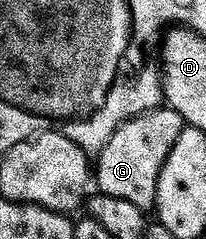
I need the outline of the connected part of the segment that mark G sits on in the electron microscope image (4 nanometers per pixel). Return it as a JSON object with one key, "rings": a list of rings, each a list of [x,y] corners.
{"rings":[[[161,106],[153,111],[145,112],[134,120],[127,120],[118,131],[111,136],[105,148],[101,148],[94,160],[94,184],[97,189],[111,196],[126,198],[126,202],[134,202],[134,206],[148,210],[156,203],[156,179],[178,138],[180,131],[186,127],[184,119],[172,108]]]}

